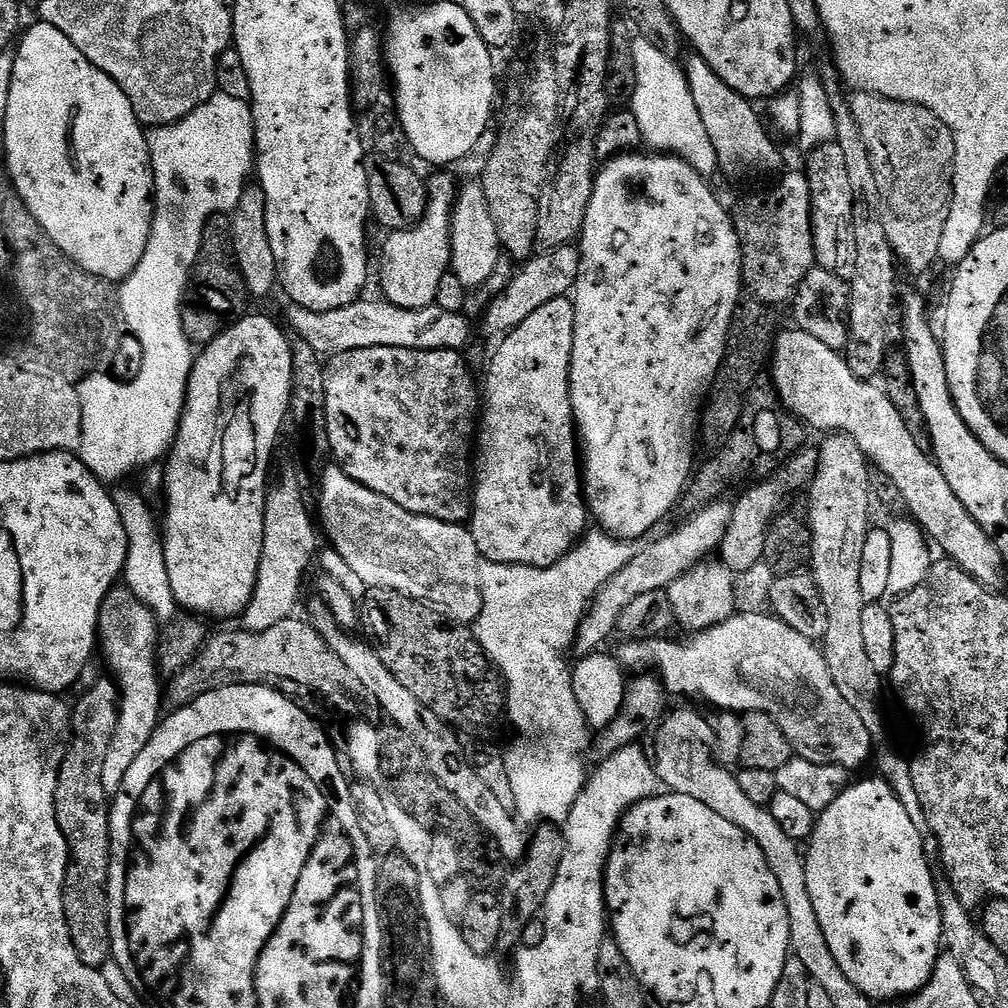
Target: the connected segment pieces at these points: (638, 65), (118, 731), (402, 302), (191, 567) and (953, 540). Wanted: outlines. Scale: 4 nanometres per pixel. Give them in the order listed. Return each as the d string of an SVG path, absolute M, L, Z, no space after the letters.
M636 38L631 45L637 84L630 99L630 110L638 118L638 130L642 130L644 135L643 143L649 144L652 147L649 149L657 153L679 156L706 178L717 175L714 145L710 143L710 134L706 134L706 126L702 126L698 106L694 106L694 94L690 94L685 69L681 65L679 68L673 57L662 54L662 50L648 40Z
M117 586L109 592L100 607L98 652L108 663L111 679L120 690L120 721L114 730L106 760L102 767L102 786L105 793L114 794L126 778L126 770L134 766L134 758L146 750L150 738L162 723L162 679L158 671L158 621L155 614L128 587Z
M436 176L427 181L428 205L424 217L412 228L392 230L384 244L384 265L380 268L380 288L388 303L418 310L436 303L438 285L452 267L451 206L455 203L458 184L448 176Z
M245 315L243 318L228 325L227 330L210 343L203 345L204 352L192 361L192 373L188 379L188 389L184 395L184 413L180 415L180 425L176 431L176 441L168 449L164 474L164 520L162 516L162 535L164 541L166 569L169 574L170 587L173 590L177 605L185 613L199 614L201 617L217 616L220 620L228 620L231 616L243 617L244 611L254 594L255 579L258 578L259 558L263 546L263 514L264 504L270 489L268 467L272 464L272 451L276 448L276 439L289 419L291 402L291 358L292 345L289 337L284 337L285 329L275 324L268 316Z
M799 330L791 331L781 331L777 335L770 357L770 372L772 368L770 380L780 398L781 405L785 409L789 408L787 411L793 417L796 415L798 419L805 420L810 427L817 428L820 434L852 436L854 442L858 442L864 455L874 465L875 471L881 476L890 478L895 495L898 494L904 499L904 504L908 507L907 515L924 529L925 537L935 547L937 544L944 551L941 553L947 559L962 570L966 570L978 583L985 584L993 590L999 589L999 584L1004 580L1006 561L1000 557L996 543L984 533L982 526L978 526L978 522L974 522L966 506L958 502L958 494L950 490L950 482L946 482L946 474L942 474L935 459L918 448L913 435L906 428L906 422L899 414L897 404L890 402L890 398L879 383L865 382L861 377L856 376L854 370L850 370L847 359L840 352L830 350L830 346L818 342L818 338L810 338L810 334Z

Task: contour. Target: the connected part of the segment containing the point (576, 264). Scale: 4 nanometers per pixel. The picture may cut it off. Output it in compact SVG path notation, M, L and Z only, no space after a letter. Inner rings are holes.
M563 244L560 248L549 248L523 261L515 269L512 281L506 286L501 296L493 296L492 305L483 313L484 332L488 336L503 338L534 310L546 306L546 302L554 302L554 298L568 296L575 289L576 275L580 273L580 249L572 244Z

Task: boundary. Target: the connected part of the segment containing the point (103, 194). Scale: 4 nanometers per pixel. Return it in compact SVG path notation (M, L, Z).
M36 22L36 25L28 33L26 32L19 37L20 48L15 49L14 78L10 82L10 103L6 106L6 134L2 137L5 156L3 159L7 163L12 184L18 190L22 202L26 202L30 214L38 218L38 222L44 227L54 246L58 246L58 250L62 250L78 267L90 275L109 282L122 282L138 266L146 250L146 242L152 233L156 179L152 173L152 156L148 153L146 129L138 122L134 106L130 106L130 98L126 98L118 82L114 82L114 78L110 78L105 72L98 70L98 66L90 63L82 54L82 50L78 50L78 46L74 46L74 42L70 42L70 38L62 34L62 30L54 30L54 26Z

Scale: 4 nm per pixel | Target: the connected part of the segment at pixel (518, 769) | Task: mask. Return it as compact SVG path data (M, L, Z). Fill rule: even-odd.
M603 530L585 531L580 537L575 548L568 552L558 562L554 562L548 568L531 568L530 566L522 566L521 564L499 564L493 560L484 560L478 570L478 578L480 579L480 589L482 590L482 610L478 614L474 625L474 635L476 641L480 643L480 648L488 659L492 661L497 672L500 673L503 683L506 685L506 720L512 723L512 741L508 744L508 749L503 749L504 765L506 766L506 778L510 778L510 790L514 794L515 815L519 817L525 825L539 826L545 822L556 826L567 820L570 810L574 806L574 802L578 802L578 794L582 794L584 789L584 781L586 779L586 768L584 772L584 751L590 748L590 729L586 718L582 714L582 710L578 706L578 698L574 698L574 686L572 685L572 668L570 667L570 653L573 651L573 644L576 638L576 632L579 630L580 623L587 615L589 608L597 594L602 591L603 587L632 558L637 554L638 548L631 540L618 540L615 536L611 536L609 532Z

